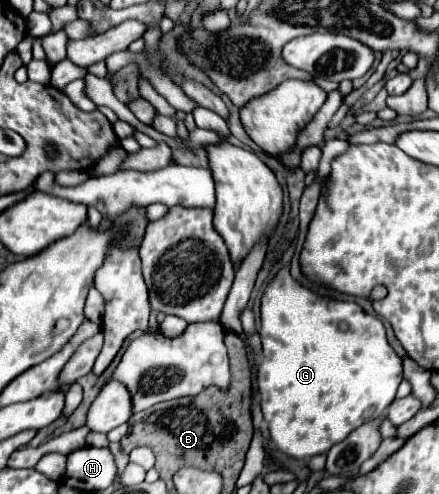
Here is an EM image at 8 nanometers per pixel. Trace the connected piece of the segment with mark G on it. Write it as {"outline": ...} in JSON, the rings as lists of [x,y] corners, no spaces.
{"outline":[[[289,266],[281,268],[275,278],[267,284],[263,298],[261,298],[261,340],[263,340],[263,360],[259,366],[259,392],[261,392],[261,408],[263,408],[263,416],[265,422],[269,424],[269,434],[271,440],[275,442],[275,446],[293,458],[309,458],[309,456],[317,456],[317,454],[325,454],[331,446],[335,446],[337,442],[345,440],[355,428],[359,428],[361,424],[379,418],[385,408],[395,400],[397,388],[403,380],[403,368],[401,368],[401,358],[395,354],[395,350],[389,346],[387,342],[387,334],[385,334],[385,326],[379,318],[363,312],[363,308],[355,302],[331,302],[329,298],[323,298],[319,294],[315,294],[313,290],[301,286],[289,272]]]}

